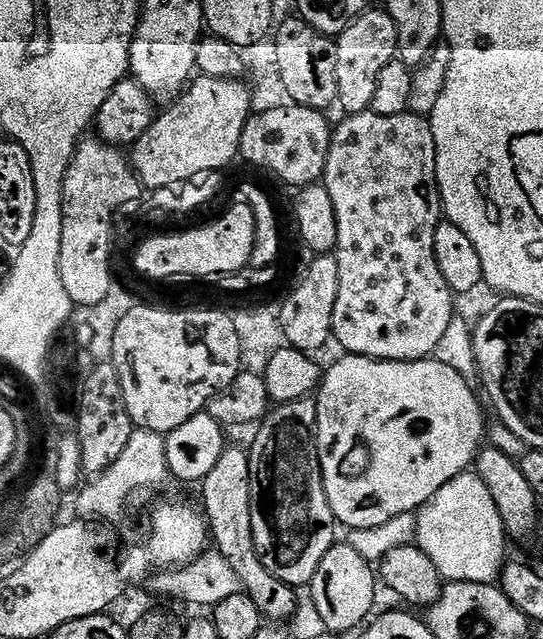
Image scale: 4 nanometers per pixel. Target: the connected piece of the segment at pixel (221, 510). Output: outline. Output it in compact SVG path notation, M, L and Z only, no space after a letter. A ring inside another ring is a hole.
M225 449L223 456L215 464L213 471L202 481L204 487L204 508L208 512L207 521L210 530L216 533L216 540L220 544L220 550L230 558L232 570L240 577L240 582L248 597L254 600L261 615L265 619L291 618L296 607L297 593L293 587L273 576L271 569L256 556L254 546L254 519L252 517L252 489L250 489L250 468L248 467L248 455L242 449Z

